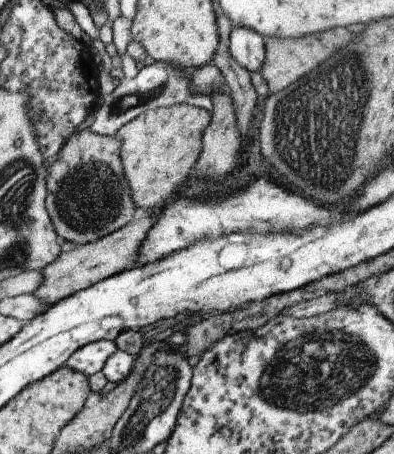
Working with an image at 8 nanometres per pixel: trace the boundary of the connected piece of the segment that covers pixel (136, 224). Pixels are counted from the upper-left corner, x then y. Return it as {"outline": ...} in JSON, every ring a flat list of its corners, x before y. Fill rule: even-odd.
{"outline":[[149,216,132,220,126,226,91,243,76,245,65,242,58,258,41,270,42,284,32,294,49,307,63,298,98,284,105,278,136,266,142,241,145,241,156,219,155,216]]}

